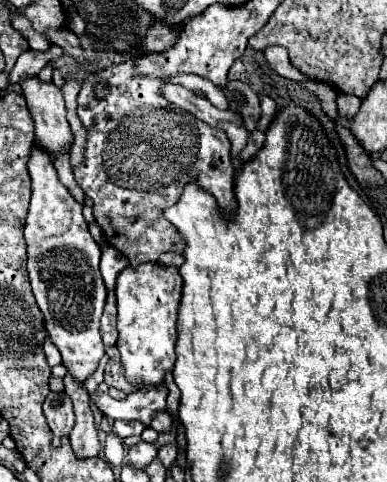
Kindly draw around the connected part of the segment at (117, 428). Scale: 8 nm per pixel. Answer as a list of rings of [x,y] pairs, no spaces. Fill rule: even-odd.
[[[114,420],[114,432],[120,436],[120,438],[126,438],[126,436],[140,436],[144,430],[142,422],[126,422],[126,420]]]

